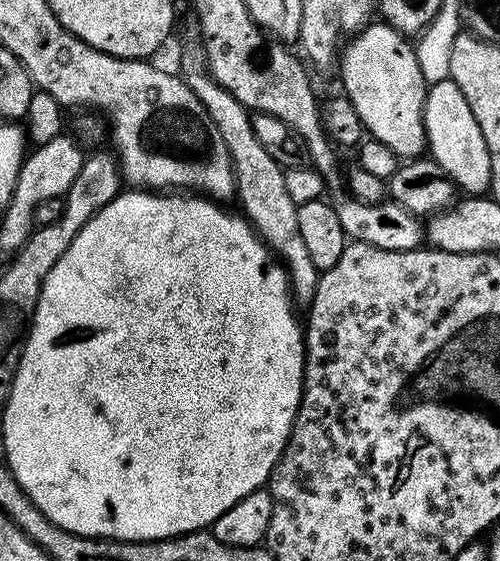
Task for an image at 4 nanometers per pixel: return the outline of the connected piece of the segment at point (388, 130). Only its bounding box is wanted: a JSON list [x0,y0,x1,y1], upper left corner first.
[338,20,426,160]

